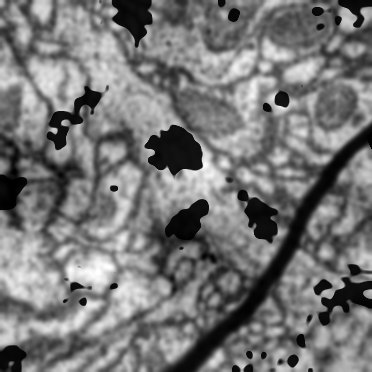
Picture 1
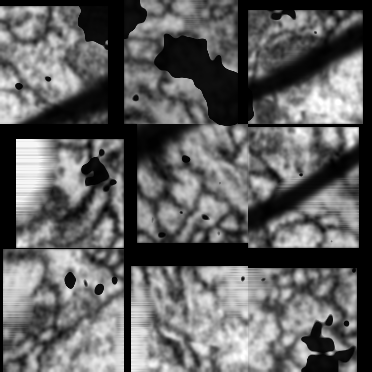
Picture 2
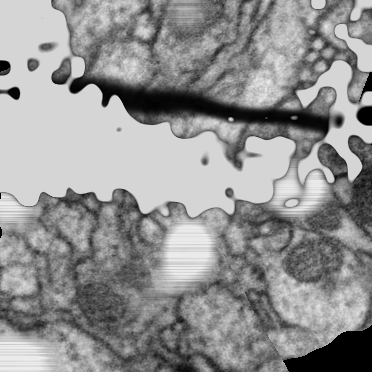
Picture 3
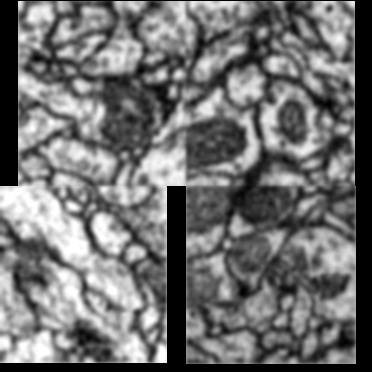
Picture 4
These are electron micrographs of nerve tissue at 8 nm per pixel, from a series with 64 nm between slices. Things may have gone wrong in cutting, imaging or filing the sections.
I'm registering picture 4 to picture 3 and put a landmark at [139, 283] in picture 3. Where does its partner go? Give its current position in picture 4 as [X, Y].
[119, 86]

